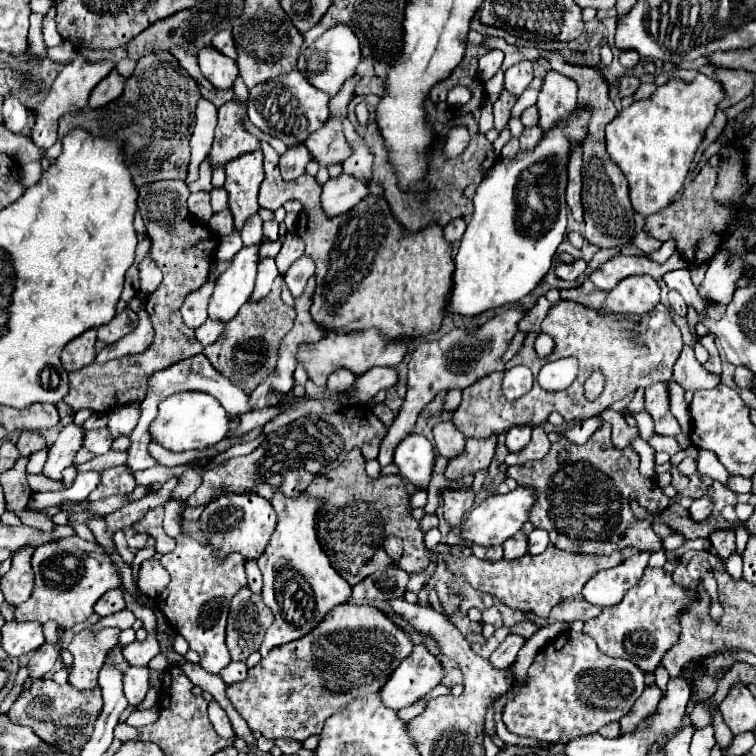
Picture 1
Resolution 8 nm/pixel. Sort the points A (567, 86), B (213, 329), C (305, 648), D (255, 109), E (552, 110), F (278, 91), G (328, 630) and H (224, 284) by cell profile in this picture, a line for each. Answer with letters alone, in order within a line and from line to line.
A E
B
C G
D F
H

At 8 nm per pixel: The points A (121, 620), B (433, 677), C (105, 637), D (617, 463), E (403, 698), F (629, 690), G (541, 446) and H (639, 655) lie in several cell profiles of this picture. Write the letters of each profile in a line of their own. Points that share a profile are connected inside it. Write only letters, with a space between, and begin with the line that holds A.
A
B E
C
D
F
G
H

